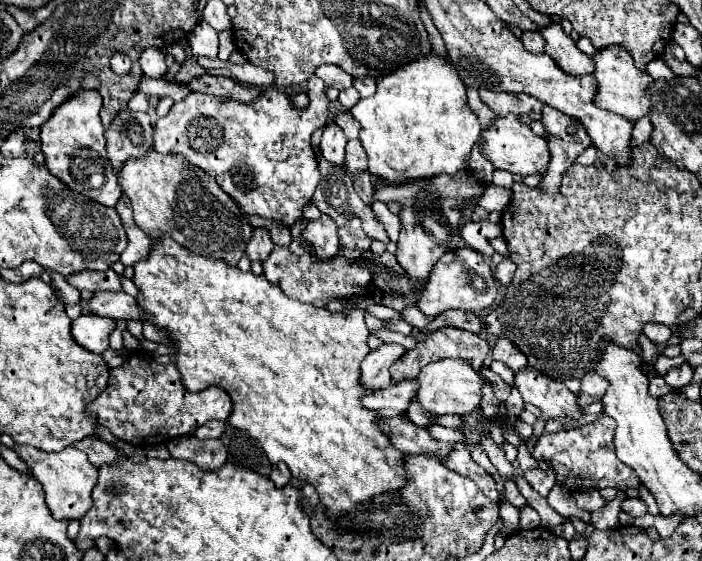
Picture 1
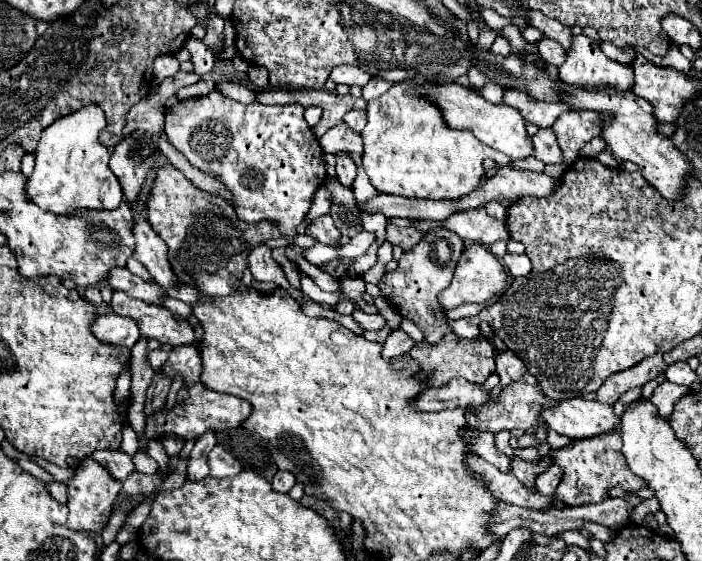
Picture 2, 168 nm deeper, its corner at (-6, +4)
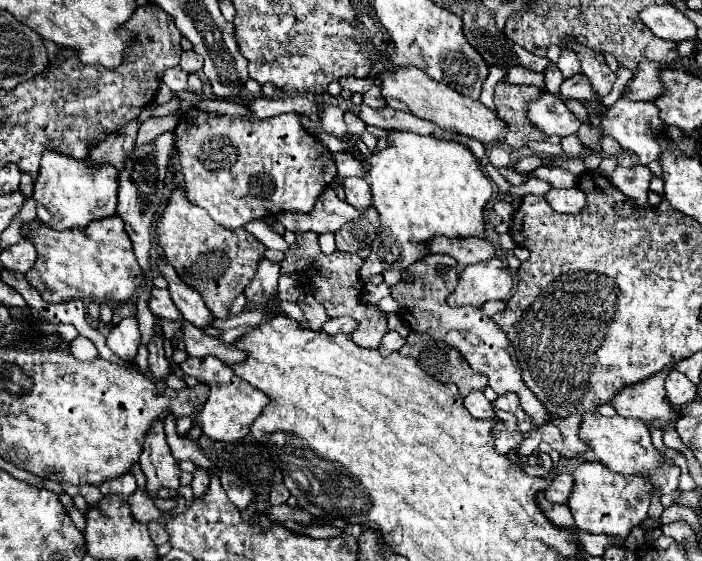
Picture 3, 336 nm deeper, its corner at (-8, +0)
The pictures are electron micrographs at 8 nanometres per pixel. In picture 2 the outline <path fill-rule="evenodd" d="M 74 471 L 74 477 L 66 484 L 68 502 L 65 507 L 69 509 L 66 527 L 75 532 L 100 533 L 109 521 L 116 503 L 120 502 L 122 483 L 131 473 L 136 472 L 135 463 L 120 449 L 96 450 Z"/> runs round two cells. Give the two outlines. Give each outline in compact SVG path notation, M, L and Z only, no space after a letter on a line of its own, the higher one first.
M120 449L114 451L96 450L90 458L105 468L105 471L109 472L110 476L119 483L123 483L126 477L136 472L133 460Z
M86 458L79 468L74 469L74 477L66 484L68 488L68 502L65 507L69 509L66 527L75 532L98 532L105 528L109 517L120 502L122 483L114 480L105 468L99 466L95 460Z

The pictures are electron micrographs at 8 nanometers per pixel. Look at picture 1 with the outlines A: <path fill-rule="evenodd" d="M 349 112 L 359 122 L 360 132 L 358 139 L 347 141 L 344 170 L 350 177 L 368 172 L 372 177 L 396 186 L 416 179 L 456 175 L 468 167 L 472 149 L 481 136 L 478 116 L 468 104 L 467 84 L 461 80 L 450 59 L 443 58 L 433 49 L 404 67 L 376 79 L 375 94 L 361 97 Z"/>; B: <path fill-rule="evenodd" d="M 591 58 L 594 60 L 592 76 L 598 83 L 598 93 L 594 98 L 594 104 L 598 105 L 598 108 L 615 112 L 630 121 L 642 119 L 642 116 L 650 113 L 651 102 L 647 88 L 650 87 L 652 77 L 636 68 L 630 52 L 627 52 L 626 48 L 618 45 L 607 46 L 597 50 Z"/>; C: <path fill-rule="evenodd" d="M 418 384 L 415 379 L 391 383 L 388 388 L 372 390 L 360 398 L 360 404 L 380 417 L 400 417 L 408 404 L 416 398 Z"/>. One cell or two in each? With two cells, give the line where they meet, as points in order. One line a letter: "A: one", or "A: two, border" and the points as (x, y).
A: two, border (358, 138), (367, 157), (368, 171)
B: one
C: one

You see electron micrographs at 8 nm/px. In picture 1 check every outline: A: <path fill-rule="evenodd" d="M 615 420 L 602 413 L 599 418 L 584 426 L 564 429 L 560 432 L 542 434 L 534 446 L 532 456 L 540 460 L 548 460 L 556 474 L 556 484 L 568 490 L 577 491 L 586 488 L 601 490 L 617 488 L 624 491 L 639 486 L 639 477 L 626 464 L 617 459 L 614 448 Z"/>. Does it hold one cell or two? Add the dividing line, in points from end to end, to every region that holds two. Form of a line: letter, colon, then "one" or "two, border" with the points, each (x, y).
A: one

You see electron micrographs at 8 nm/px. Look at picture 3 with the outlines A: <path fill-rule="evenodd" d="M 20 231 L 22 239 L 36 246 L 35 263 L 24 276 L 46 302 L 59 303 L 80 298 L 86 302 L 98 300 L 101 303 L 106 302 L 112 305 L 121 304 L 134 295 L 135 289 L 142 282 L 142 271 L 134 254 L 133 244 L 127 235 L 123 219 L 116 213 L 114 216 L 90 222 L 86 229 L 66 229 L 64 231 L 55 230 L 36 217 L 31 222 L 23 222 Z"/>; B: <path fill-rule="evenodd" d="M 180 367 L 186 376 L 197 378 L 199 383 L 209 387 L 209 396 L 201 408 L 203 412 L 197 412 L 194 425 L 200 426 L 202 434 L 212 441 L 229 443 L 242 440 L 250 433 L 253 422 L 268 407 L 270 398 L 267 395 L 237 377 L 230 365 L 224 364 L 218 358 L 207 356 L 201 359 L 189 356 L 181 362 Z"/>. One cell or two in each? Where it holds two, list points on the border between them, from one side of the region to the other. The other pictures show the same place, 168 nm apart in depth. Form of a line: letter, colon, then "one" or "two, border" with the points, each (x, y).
A: one
B: one

